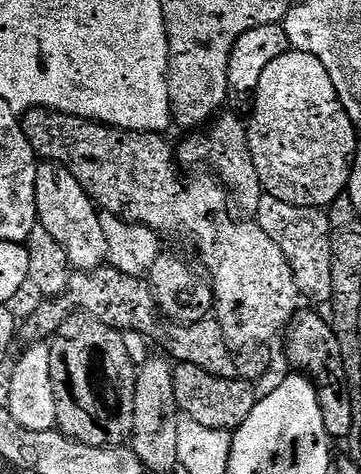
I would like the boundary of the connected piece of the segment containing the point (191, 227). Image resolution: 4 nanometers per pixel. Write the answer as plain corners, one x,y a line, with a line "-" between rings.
29,109
23,114
24,134
37,158
48,163
63,165
96,202
104,213
113,213
135,225
145,225
159,233
161,238
177,241
200,256
208,268
207,276
212,287
214,319
222,327
229,346
237,350
247,345
264,345
283,334
292,324
293,317
301,312
302,294
294,279
294,271
282,255
282,247
262,231
252,219
241,219
228,210
230,194
215,176
200,177
192,186
184,185
176,157
168,146
168,137
159,133
132,133
129,129
113,129
99,121
87,121
74,115
56,113
52,109

